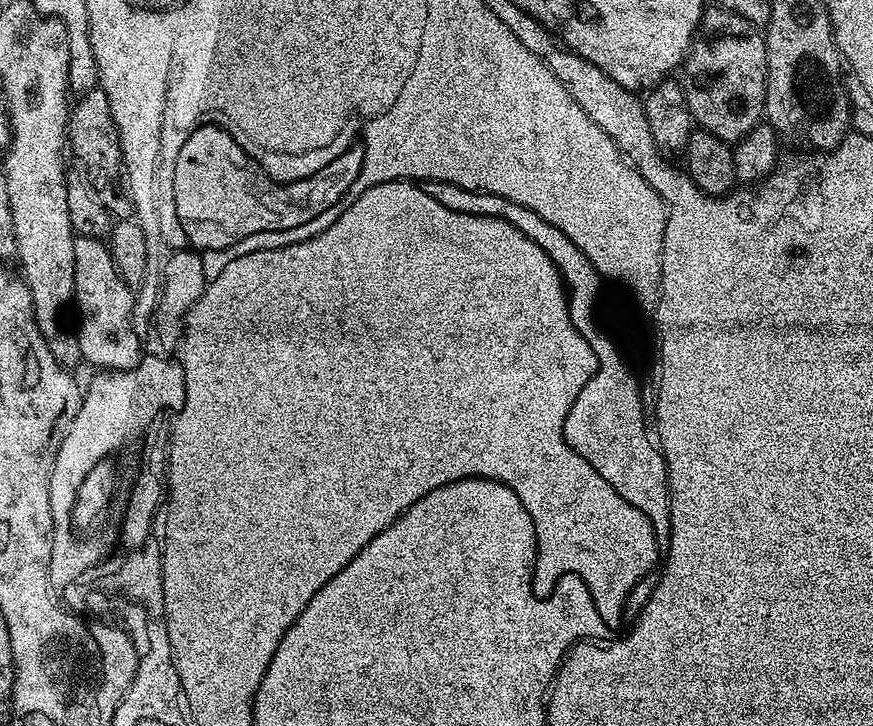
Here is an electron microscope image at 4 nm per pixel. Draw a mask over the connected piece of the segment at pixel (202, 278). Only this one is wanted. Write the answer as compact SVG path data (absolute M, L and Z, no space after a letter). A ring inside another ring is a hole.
M182 250L178 258L170 259L158 276L151 275L142 289L137 291L132 308L131 331L138 334L143 343L153 340L166 350L181 345L184 334L184 317L204 292L208 274L204 270L204 259L197 251Z

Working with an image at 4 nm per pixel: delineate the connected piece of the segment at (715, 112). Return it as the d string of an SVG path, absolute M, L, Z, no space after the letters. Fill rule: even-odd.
M709 7L700 20L700 27L692 39L692 47L684 57L682 65L682 87L684 100L693 121L703 131L714 138L722 138L729 146L735 146L740 140L751 134L764 116L764 99L766 98L766 42L759 27L746 18L734 14L725 8Z

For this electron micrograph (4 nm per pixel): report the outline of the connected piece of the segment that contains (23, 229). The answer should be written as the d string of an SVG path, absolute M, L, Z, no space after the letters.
M58 26L58 36L56 38L36 38L34 34L22 44L22 56L18 58L18 66L14 66L8 74L6 74L6 86L2 89L2 98L8 104L8 122L12 125L12 140L8 144L6 151L3 153L4 164L2 171L6 174L6 190L10 194L10 214L14 218L14 238L18 242L18 265L24 273L22 279L27 284L30 294L32 295L32 313L36 316L36 325L38 330L44 336L44 341L48 344L49 350L54 354L54 358L59 364L63 364L65 368L75 369L75 364L81 363L80 351L78 350L78 342L75 335L71 331L64 329L64 324L60 321L60 315L64 312L64 307L73 303L72 295L74 294L74 242L77 235L72 230L70 222L70 210L66 206L66 194L68 193L68 176L64 172L64 152L66 156L66 133L68 131L68 113L70 111L70 89L68 87L68 67L70 66L70 42L66 34L66 26Z

